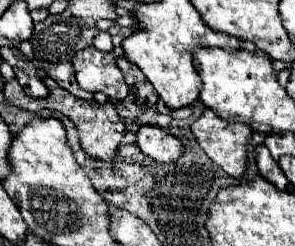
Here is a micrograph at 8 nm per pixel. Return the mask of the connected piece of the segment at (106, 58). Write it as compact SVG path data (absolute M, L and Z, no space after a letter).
M87 47L75 55L73 65L81 89L89 93L101 91L111 99L123 99L127 95L123 73L115 65L115 53L103 53L95 47Z

